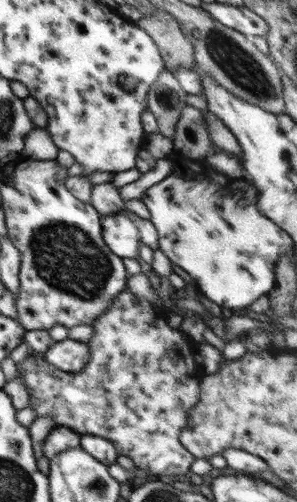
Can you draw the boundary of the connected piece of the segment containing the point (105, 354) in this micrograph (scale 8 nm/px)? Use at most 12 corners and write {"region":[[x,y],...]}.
{"region":[[126,288],[66,373],[16,365],[36,419],[154,475],[200,400],[199,344]]}

